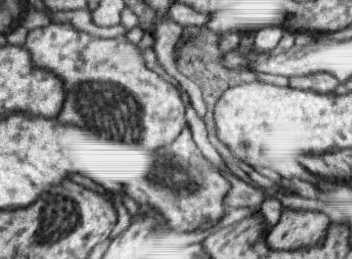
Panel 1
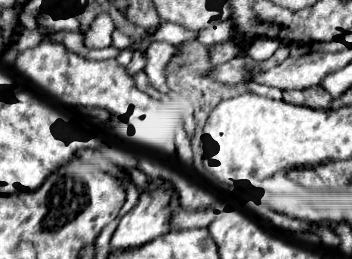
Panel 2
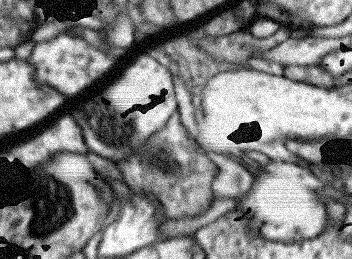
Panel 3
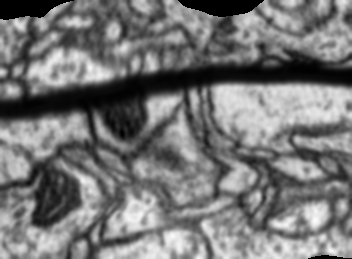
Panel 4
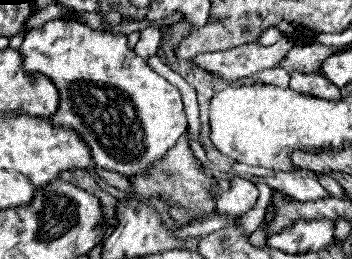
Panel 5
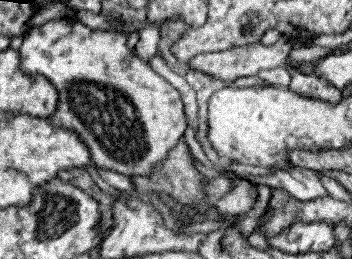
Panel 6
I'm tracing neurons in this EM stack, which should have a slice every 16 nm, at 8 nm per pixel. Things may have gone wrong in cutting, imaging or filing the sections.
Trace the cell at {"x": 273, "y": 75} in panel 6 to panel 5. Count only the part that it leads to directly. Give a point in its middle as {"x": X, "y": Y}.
{"x": 279, "y": 77}

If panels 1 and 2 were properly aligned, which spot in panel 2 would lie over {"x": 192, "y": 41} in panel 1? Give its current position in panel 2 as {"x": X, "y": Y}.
{"x": 184, "y": 57}

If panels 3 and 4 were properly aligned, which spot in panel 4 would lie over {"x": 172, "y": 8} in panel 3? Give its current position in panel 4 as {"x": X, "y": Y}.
{"x": 162, "y": 3}

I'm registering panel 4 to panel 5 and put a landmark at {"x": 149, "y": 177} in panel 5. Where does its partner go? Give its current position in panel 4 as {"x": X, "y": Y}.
{"x": 148, "y": 160}

